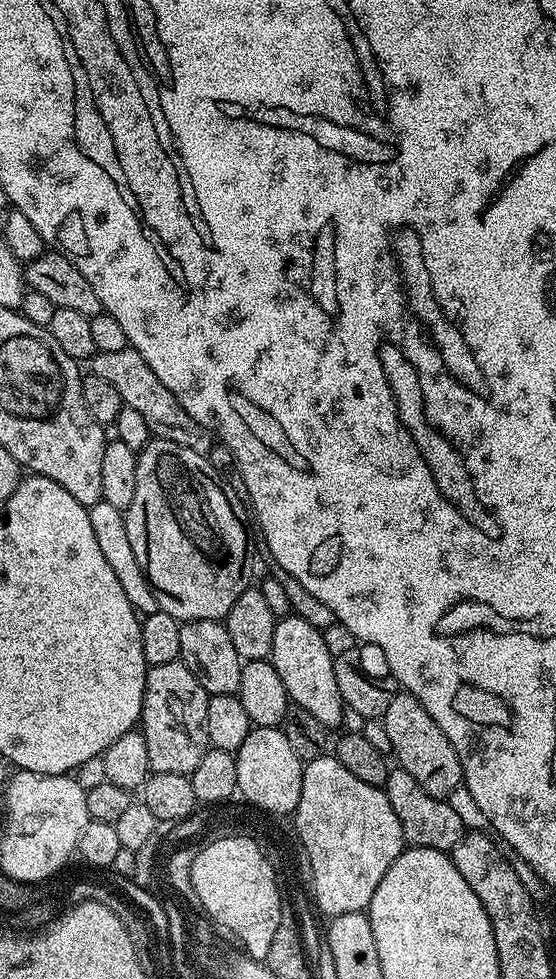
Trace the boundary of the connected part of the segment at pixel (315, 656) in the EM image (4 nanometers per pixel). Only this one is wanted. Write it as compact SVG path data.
M295 614L279 617L270 659L274 670L278 670L278 678L282 678L282 686L286 686L291 703L302 706L302 710L318 718L318 722L326 729L341 727L345 703L338 690L338 678L334 678L334 657L330 650L326 650L321 629L310 626L306 618Z

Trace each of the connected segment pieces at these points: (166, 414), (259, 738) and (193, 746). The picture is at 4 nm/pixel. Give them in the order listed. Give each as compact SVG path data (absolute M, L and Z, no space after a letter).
M130 347L97 352L90 361L90 367L92 367L90 368L91 375L106 378L106 382L110 382L114 390L118 390L125 405L138 410L146 418L146 425L153 437L189 446L197 443L195 440L198 425L194 422L194 418L190 418L190 414L182 410L182 402L178 402L178 398L174 398L174 394L170 394L170 390L162 386L158 374L154 374L150 366L146 366L146 358L142 358L142 354L138 354Z
M257 728L242 742L235 752L238 782L236 791L245 801L256 800L254 806L284 812L284 808L298 806L298 798L302 794L302 774L305 761L294 754L290 741L280 728Z
M180 660L149 667L139 727L146 742L146 754L150 754L152 772L191 777L210 747L206 730L208 697L202 682Z

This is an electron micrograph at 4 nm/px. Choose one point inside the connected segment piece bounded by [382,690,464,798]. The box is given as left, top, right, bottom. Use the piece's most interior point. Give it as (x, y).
(418, 747)

